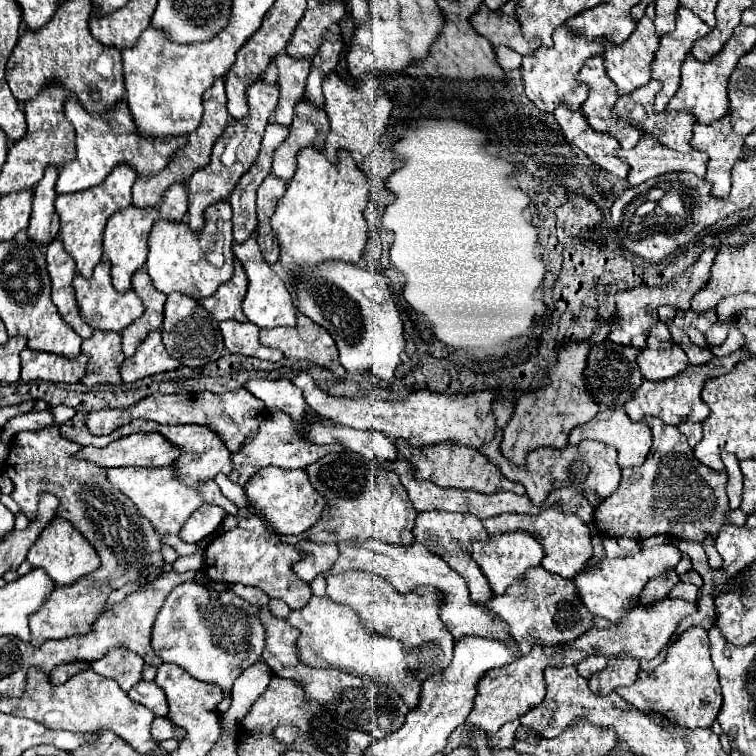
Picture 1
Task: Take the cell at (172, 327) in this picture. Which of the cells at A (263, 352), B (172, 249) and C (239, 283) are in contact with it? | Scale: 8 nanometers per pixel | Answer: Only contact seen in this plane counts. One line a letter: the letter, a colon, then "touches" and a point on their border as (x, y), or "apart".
A: touches (221, 336)
B: touches (184, 294)
C: touches (208, 312)

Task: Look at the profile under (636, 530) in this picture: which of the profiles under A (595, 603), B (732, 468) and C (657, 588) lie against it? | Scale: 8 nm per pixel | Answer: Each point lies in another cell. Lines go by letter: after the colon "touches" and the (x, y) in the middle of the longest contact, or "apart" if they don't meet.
A: touches (609, 536)
B: touches (727, 493)
C: apart

